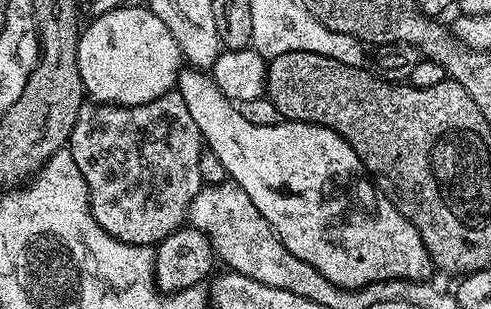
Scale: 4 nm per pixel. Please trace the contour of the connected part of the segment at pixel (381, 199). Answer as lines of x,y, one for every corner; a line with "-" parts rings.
191,66
181,67
180,74
176,78
176,88
182,94
182,102
186,102
186,110
190,110
190,118
194,118
194,123
198,126
201,141
208,150
218,156
219,161
225,167
227,179
231,183
237,184
242,190
246,190
250,202
254,202
254,206
258,206
258,214
262,214
262,218
266,218
266,222
275,230
276,237
282,242
282,246
286,246
286,250
294,258
302,258
302,262
310,262
310,266
314,266
314,270
318,270
324,278
330,278
330,282
334,282
340,288
365,288
367,284
383,280
427,281
431,277
428,275
434,272
434,265
418,230
414,230
410,221
383,196
380,189
365,172
364,163
360,161
358,154
354,154
352,147
337,132
326,126
318,126
301,120
281,119
280,123
274,126
254,126
254,122
246,122
246,118
242,118
242,114
238,114
236,104
224,97
222,90
214,83
207,71

